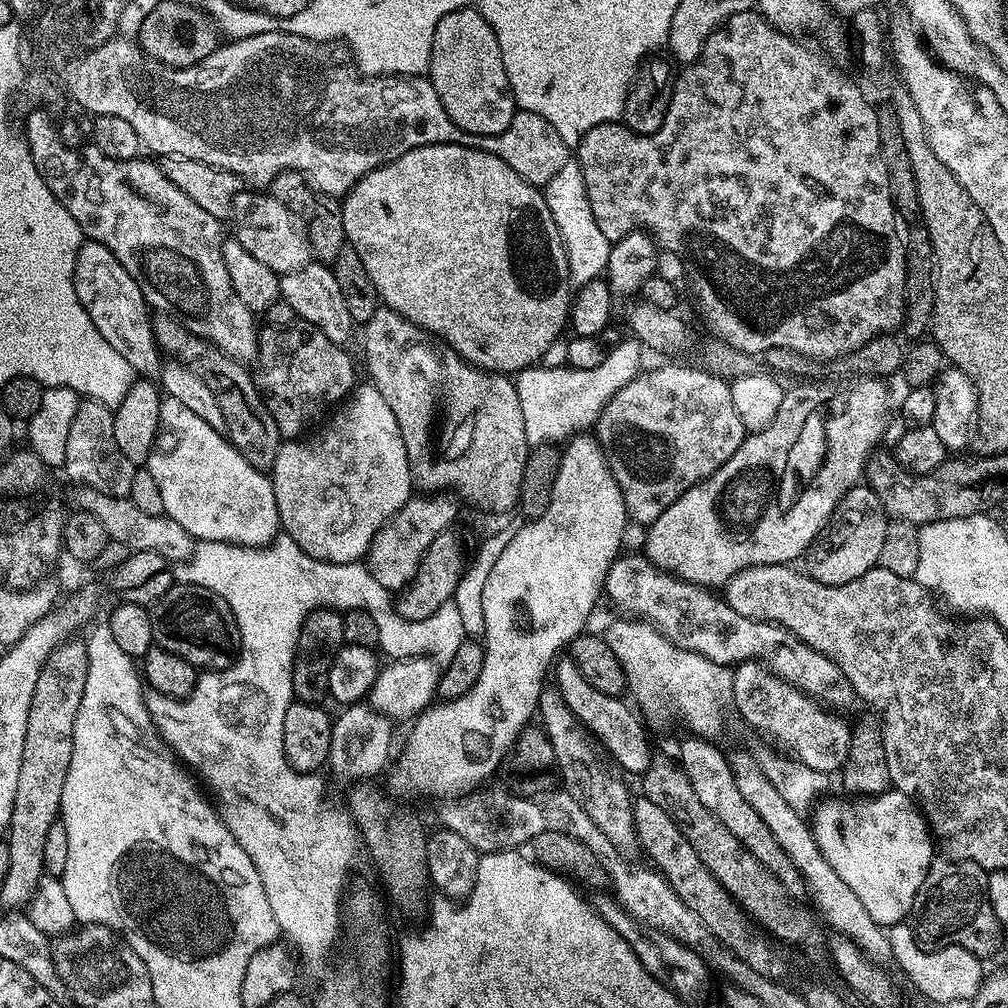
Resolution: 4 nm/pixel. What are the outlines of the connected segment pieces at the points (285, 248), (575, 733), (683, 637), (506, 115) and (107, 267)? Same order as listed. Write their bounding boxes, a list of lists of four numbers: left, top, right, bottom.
[[231,190,313,274],[539,686,638,854],[603,554,764,666],[426,8,517,136],[74,241,164,384]]

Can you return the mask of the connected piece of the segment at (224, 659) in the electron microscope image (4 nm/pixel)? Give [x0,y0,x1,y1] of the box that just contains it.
[150,582,240,670]

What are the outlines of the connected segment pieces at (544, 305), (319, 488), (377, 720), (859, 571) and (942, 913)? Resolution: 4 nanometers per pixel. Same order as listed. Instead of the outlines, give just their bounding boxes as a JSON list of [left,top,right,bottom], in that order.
[[342,144,574,374],[270,382,414,564],[327,703,393,782],[803,482,886,586],[910,859,1004,958]]

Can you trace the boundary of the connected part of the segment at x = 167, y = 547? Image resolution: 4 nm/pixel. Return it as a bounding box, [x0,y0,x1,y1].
[79,487,194,562]

